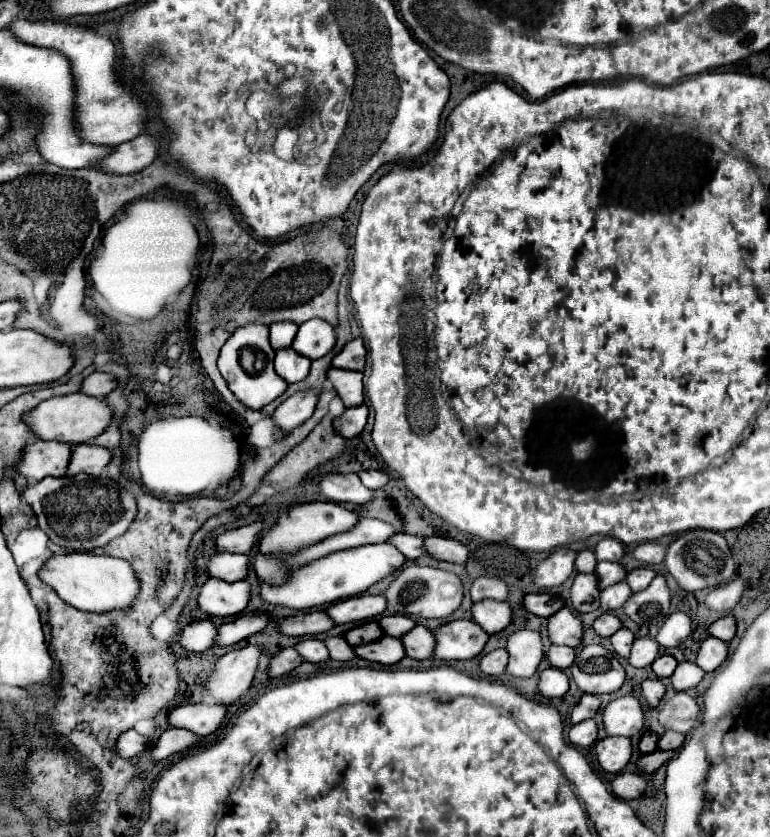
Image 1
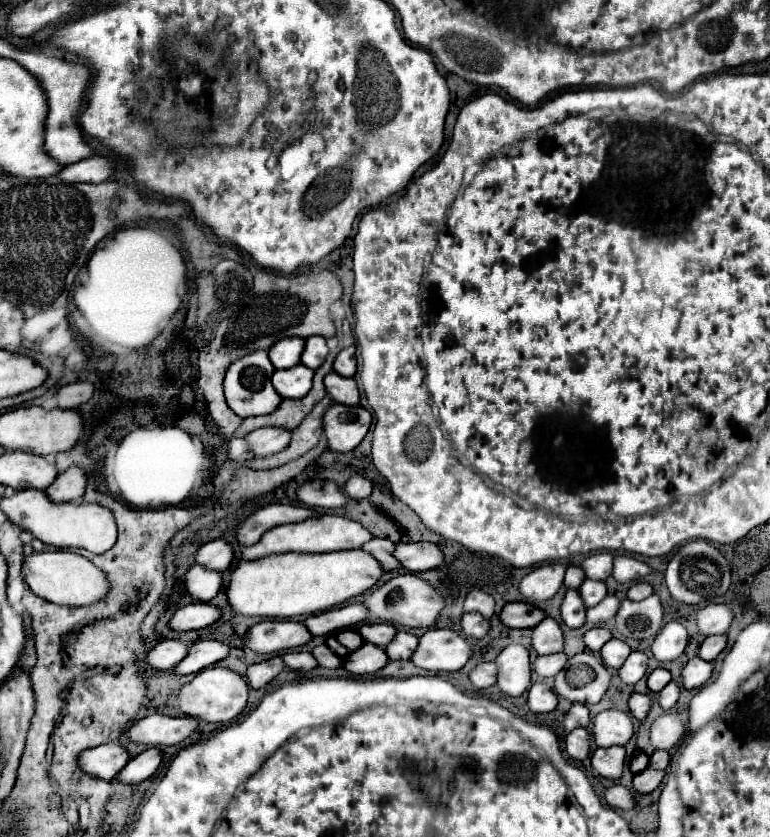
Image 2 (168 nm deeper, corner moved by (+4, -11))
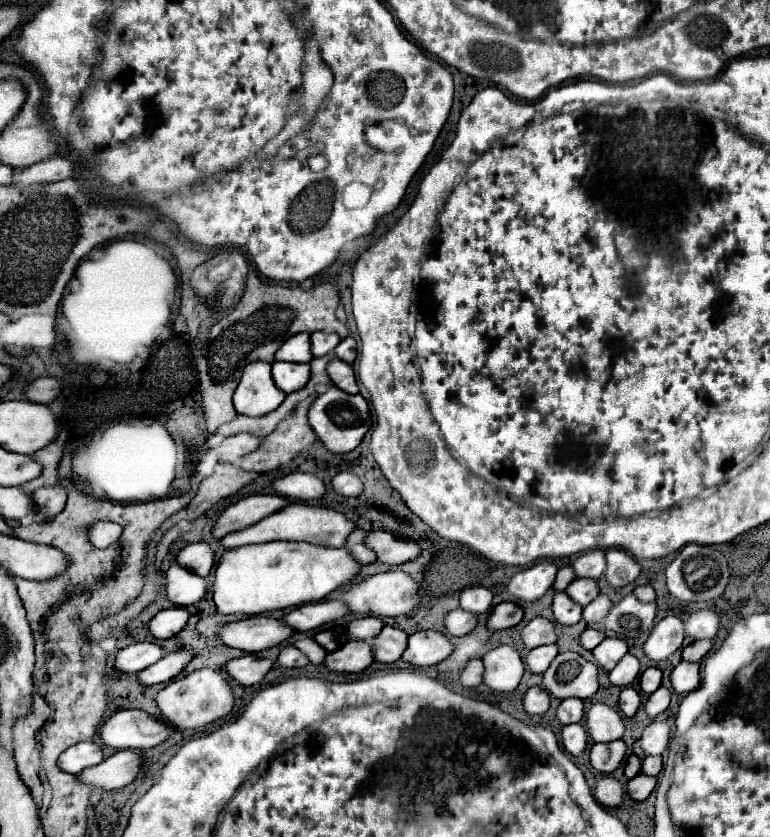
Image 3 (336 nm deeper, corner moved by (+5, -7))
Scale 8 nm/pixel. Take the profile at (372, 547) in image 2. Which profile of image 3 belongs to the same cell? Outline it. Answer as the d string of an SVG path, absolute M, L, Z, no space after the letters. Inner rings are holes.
M356 529L356 531L348 537L348 541L346 541L346 547L350 549L350 553L352 553L362 565L376 563L376 553L366 545L366 535L368 535L368 531Z

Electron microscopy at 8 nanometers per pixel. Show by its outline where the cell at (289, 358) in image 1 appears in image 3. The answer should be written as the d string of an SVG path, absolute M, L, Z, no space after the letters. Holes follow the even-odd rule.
M272 363L272 377L278 389L284 393L300 391L310 379L310 365L308 363Z

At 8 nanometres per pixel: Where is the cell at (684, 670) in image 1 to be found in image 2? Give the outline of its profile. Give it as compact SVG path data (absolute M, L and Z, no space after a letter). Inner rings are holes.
M671 681L671 683L665 685L665 687L661 689L661 693L659 693L659 707L661 707L663 711L669 711L669 709L677 703L677 699L679 699L679 687L677 687L675 681Z

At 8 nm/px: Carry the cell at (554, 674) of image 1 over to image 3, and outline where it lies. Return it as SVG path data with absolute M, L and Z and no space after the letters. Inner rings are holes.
M530 687L524 697L524 709L530 715L544 715L550 709L550 695L542 687Z

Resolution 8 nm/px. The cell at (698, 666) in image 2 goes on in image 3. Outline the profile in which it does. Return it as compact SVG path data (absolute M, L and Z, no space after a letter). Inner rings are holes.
M680 661L672 671L672 687L676 693L690 693L700 685L700 665L692 661Z

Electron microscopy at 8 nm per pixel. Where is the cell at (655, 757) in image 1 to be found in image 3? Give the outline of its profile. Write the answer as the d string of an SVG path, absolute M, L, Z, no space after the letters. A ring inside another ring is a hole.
M638 773L634 779L628 781L628 795L630 795L634 801L644 801L644 799L652 793L654 785L656 785L656 777Z

